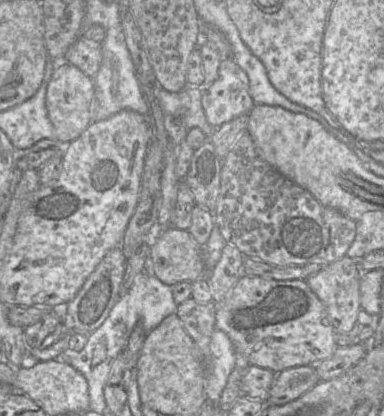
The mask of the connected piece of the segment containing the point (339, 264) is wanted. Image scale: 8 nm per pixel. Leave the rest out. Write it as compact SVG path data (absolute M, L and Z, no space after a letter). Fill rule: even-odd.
M344 256L337 261L324 265L319 272L305 280L324 304L335 330L342 334L349 334L357 323L358 313L361 310L360 277L362 273L358 260Z

